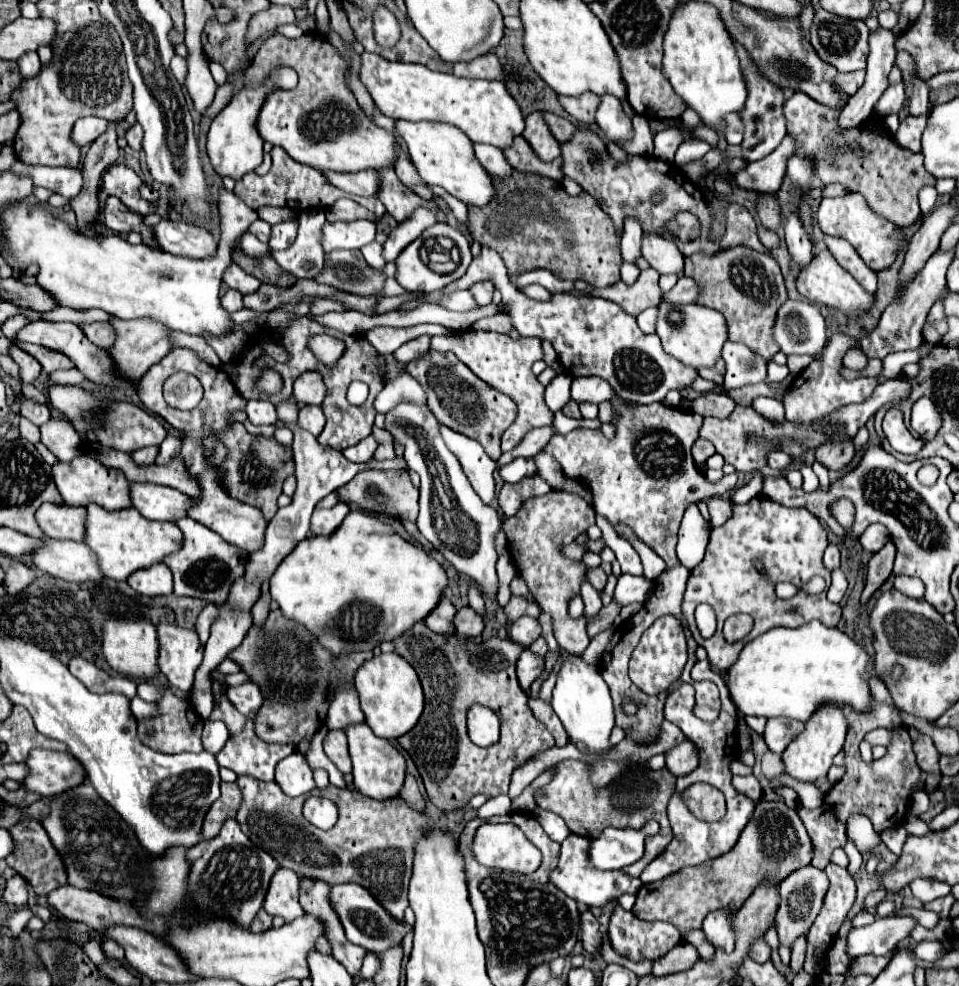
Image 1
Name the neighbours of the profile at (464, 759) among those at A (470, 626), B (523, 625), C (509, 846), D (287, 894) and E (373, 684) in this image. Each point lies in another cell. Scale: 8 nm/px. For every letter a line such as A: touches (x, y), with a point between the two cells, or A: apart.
A: touches (461, 635)
B: touches (516, 643)
C: apart
D: apart
E: touches (422, 691)

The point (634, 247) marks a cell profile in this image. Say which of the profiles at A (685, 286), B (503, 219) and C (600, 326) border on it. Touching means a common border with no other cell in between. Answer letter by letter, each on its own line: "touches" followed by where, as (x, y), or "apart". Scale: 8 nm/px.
A: apart
B: touches (620, 246)
C: apart

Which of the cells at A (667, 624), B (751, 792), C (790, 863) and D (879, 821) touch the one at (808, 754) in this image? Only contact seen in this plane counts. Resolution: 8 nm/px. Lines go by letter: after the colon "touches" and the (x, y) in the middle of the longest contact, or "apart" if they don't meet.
A: apart
B: apart
C: apart
D: touches (847, 731)

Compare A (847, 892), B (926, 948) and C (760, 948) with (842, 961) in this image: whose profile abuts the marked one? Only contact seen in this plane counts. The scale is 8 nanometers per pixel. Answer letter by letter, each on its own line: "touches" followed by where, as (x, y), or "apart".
A: touches (836, 935)
B: apart
C: apart

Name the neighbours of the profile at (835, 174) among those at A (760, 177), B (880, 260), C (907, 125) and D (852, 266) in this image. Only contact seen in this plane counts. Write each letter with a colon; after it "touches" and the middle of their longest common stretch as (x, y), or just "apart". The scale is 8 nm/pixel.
A: touches (795, 142)
B: touches (875, 211)
C: touches (904, 146)
D: apart

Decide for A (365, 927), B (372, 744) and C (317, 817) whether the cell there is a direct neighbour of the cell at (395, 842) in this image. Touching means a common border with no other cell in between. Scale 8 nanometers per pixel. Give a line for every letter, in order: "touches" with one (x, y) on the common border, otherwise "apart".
A: touches (372, 897)
B: touches (373, 797)
C: touches (313, 823)

